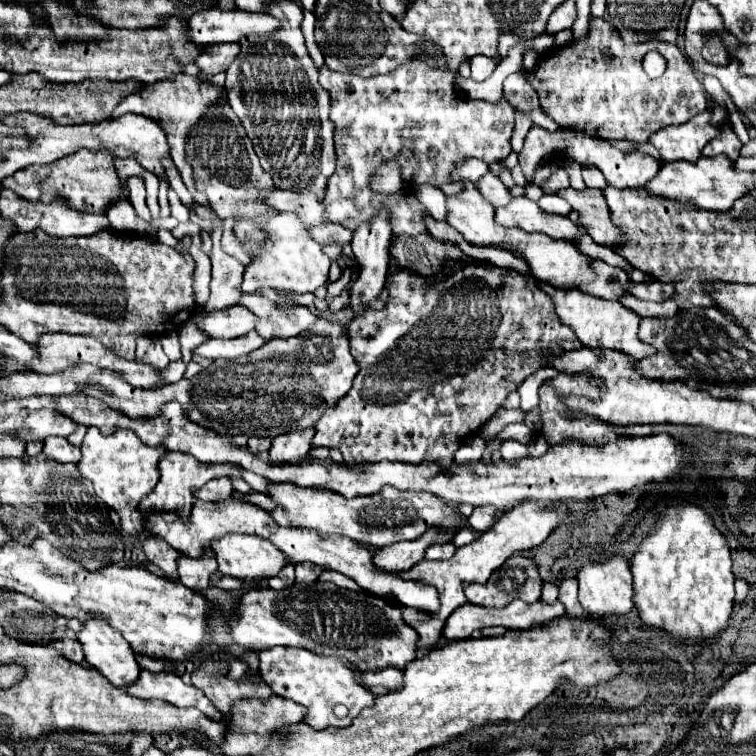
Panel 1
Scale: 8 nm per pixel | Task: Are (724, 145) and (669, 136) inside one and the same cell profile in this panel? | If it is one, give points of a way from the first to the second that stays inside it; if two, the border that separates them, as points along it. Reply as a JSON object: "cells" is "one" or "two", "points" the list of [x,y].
{"cells":"two","points":[[701,156],[701,150],[709,142],[716,140],[716,137],[721,136],[725,130]]}

